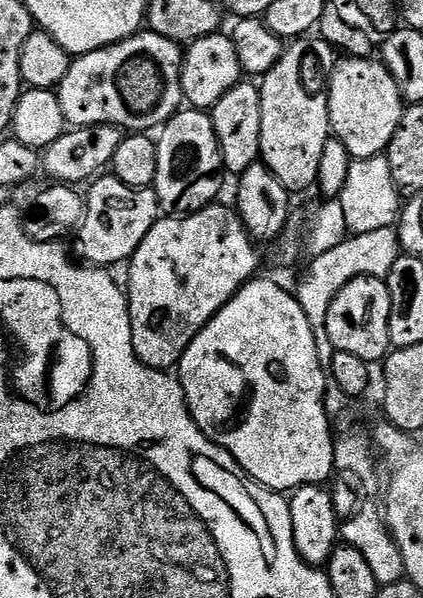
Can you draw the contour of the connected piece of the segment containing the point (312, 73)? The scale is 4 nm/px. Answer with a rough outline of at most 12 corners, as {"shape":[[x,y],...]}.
{"shape":[[284,47],[260,83],[260,161],[314,189],[334,47]]}

